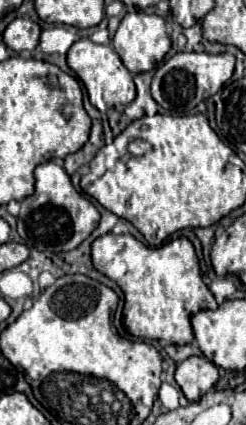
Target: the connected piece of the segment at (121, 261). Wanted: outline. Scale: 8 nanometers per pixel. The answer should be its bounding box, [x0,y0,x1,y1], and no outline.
[91,233,217,345]

